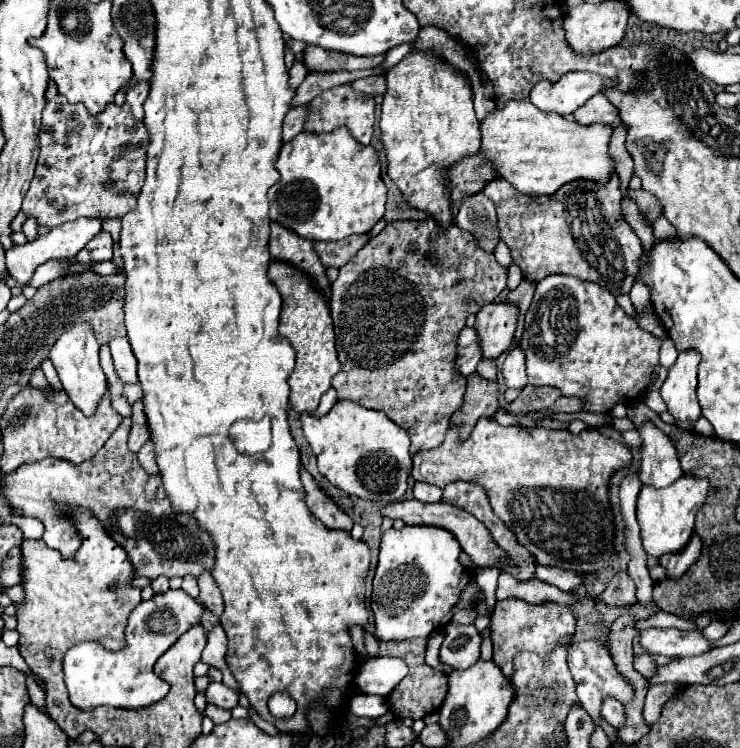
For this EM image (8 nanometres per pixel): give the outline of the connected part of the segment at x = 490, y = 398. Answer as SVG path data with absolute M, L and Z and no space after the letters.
M471 373L467 377L467 387L469 391L465 391L465 403L461 411L457 411L457 415L451 419L451 423L461 423L461 439L469 435L469 431L473 429L473 423L481 415L493 417L495 411L499 409L497 381L483 379L479 373Z

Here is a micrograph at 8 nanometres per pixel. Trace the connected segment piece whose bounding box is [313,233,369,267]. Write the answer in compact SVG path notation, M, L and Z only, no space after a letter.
M363 233L339 241L313 241L313 247L325 267L343 267L367 241L369 233Z

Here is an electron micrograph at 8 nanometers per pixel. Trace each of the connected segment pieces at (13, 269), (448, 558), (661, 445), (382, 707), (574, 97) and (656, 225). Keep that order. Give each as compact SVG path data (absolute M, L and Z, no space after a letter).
M77 219L77 221L71 221L71 223L63 223L63 225L57 225L53 227L49 233L45 235L39 235L35 241L27 241L25 245L13 245L5 257L7 257L7 269L9 269L9 275L19 281L21 285L27 285L35 273L35 269L49 261L49 259L61 259L61 257L75 257L83 247L85 243L97 235L101 231L101 219Z
M405 525L403 529L389 529L381 537L379 565L373 579L373 597L371 609L375 615L375 637L379 641L405 641L415 637L429 637L437 629L443 629L457 609L473 609L477 595L481 593L475 575L471 575L459 563L461 547L451 531L431 525Z
M645 421L637 431L641 437L639 479L643 481L643 485L653 485L653 487L671 485L683 473L675 445L651 421Z
M361 693L361 699L351 699L349 703L349 711L353 715L359 715L359 717L381 717L389 711L385 699L381 695L367 695L367 693Z
M565 73L557 83L549 79L535 83L529 93L529 101L545 113L571 115L591 95L601 93L607 85L611 85L611 81L593 73Z
M664 215L658 217L652 225L653 234L659 240L669 240L676 237L675 228L669 223Z

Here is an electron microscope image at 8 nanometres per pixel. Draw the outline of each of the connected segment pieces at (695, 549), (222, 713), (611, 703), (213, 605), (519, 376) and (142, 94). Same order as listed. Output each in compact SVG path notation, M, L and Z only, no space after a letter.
M693 533L683 551L661 555L661 565L667 569L667 575L679 577L681 573L685 573L699 559L702 547L703 543L700 537L697 537L697 533Z
M211 703L207 705L205 715L207 715L207 717L211 717L215 725L219 725L219 723L227 723L227 721L231 719L231 713L229 713L229 711L225 711L225 709L217 707L217 705L211 705Z
M605 699L603 707L601 707L601 715L605 717L605 721L609 725L613 725L615 729L621 729L625 725L625 709L619 701L615 699Z
M207 569L197 577L197 583L199 583L199 589L201 589L199 601L201 601L209 611L213 611L215 615L221 615L221 611L223 611L221 591L219 591L215 579L211 577L211 573L209 573Z
M515 347L507 353L507 359L503 363L503 377L507 381L507 387L525 387L527 385L525 353L521 351L521 347Z
M135 81L127 93L127 103L131 105L131 111L137 119L143 119L143 103L145 103L147 95L149 95L149 83L147 81L143 81L143 83Z

